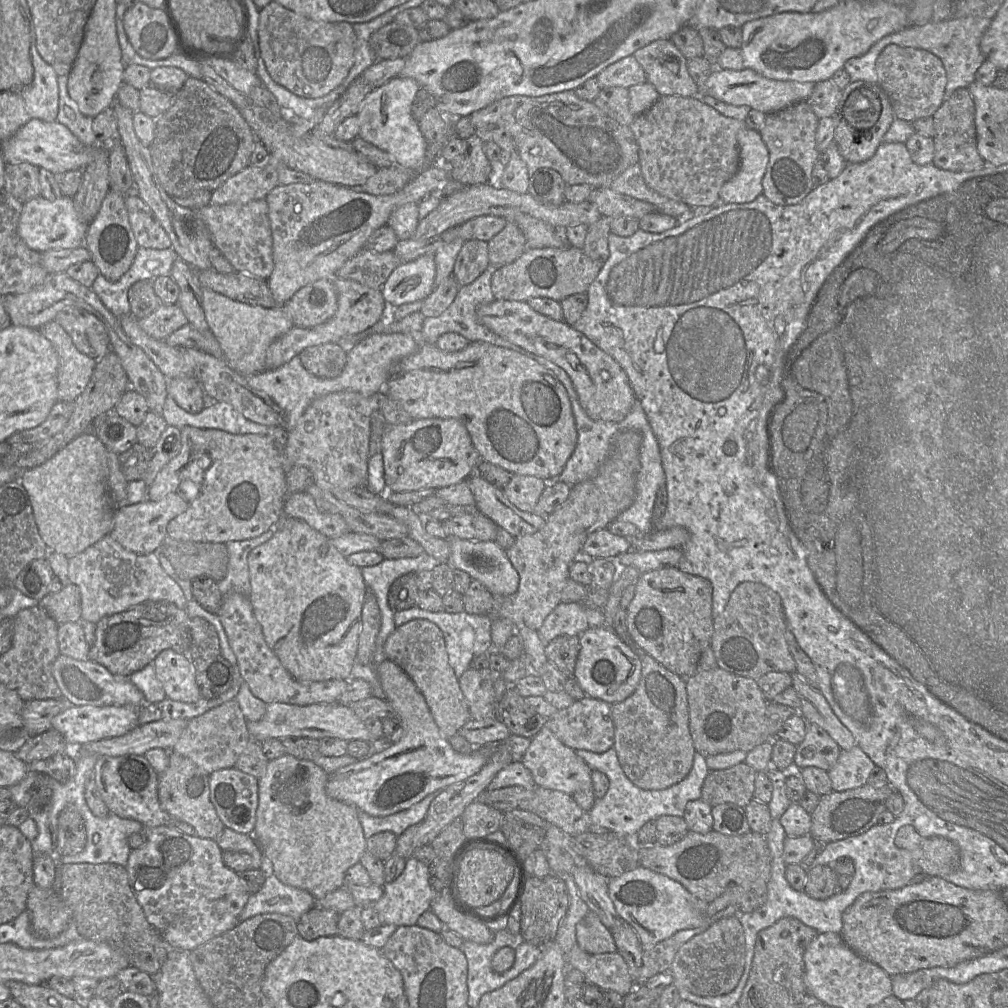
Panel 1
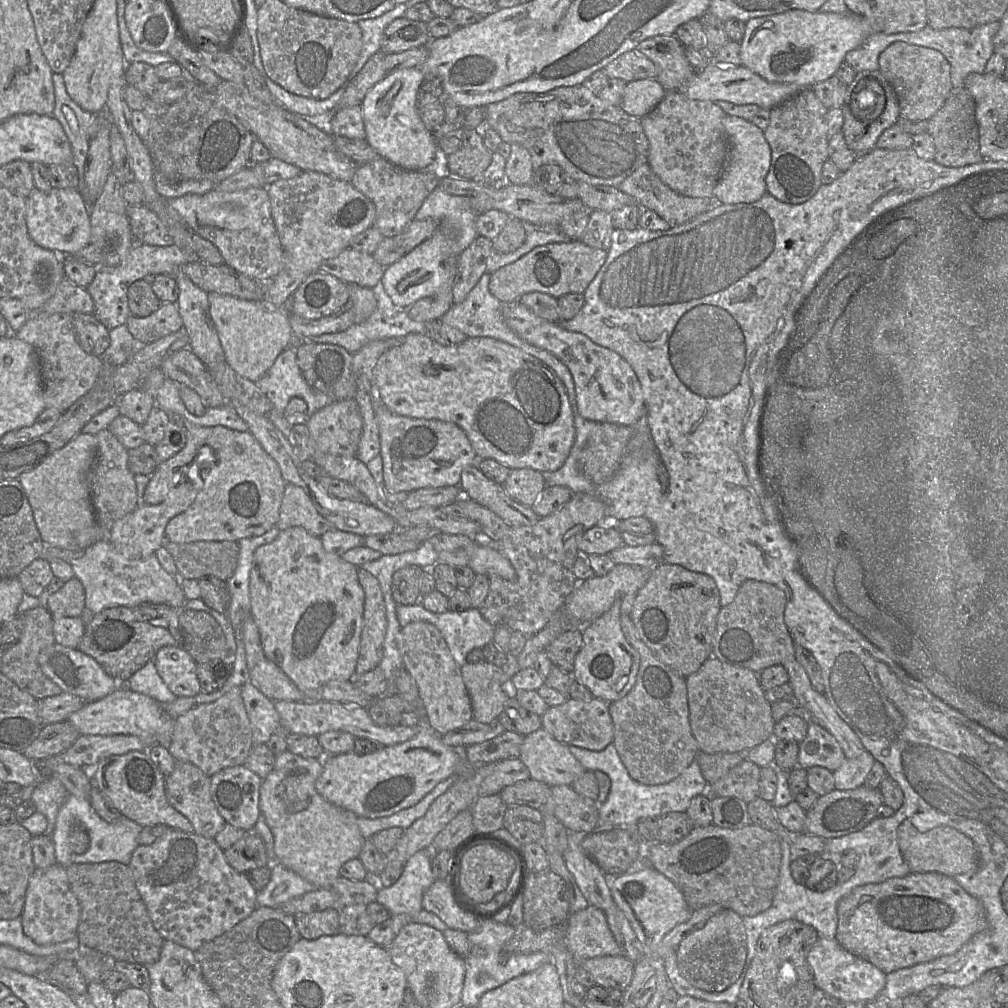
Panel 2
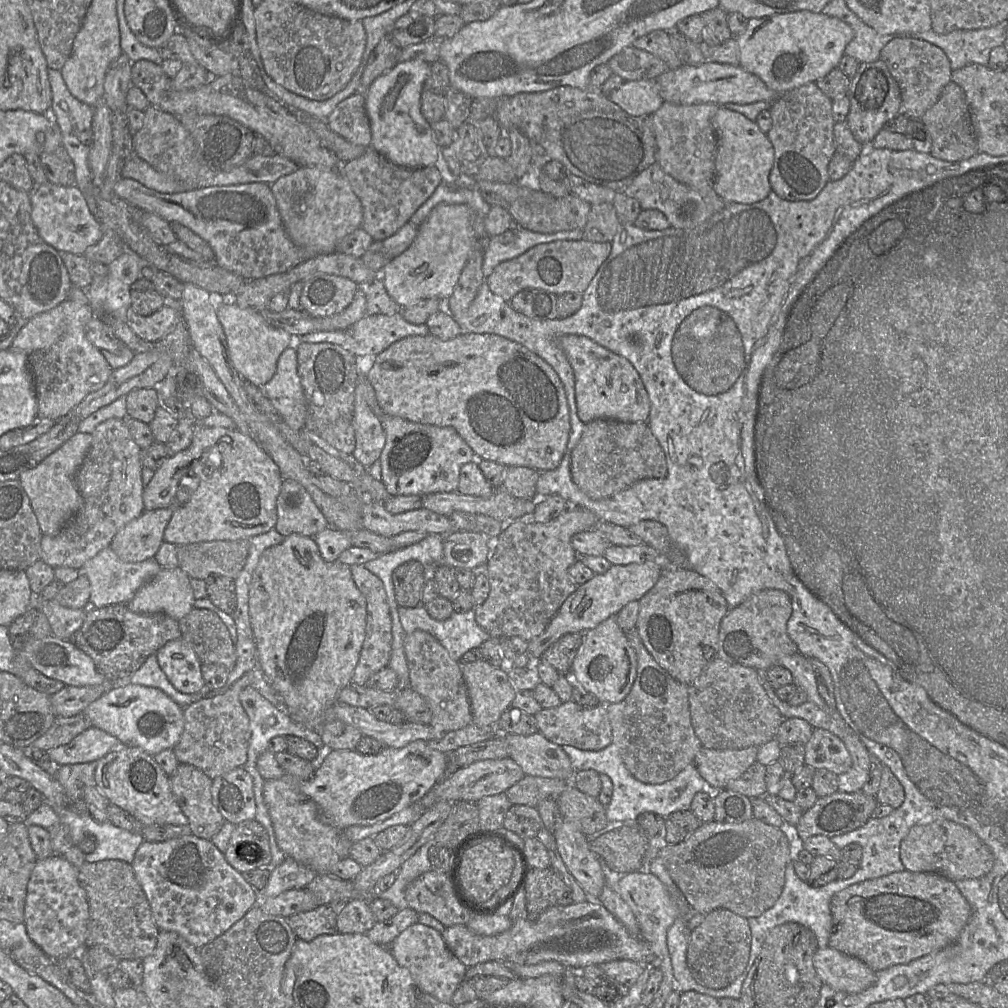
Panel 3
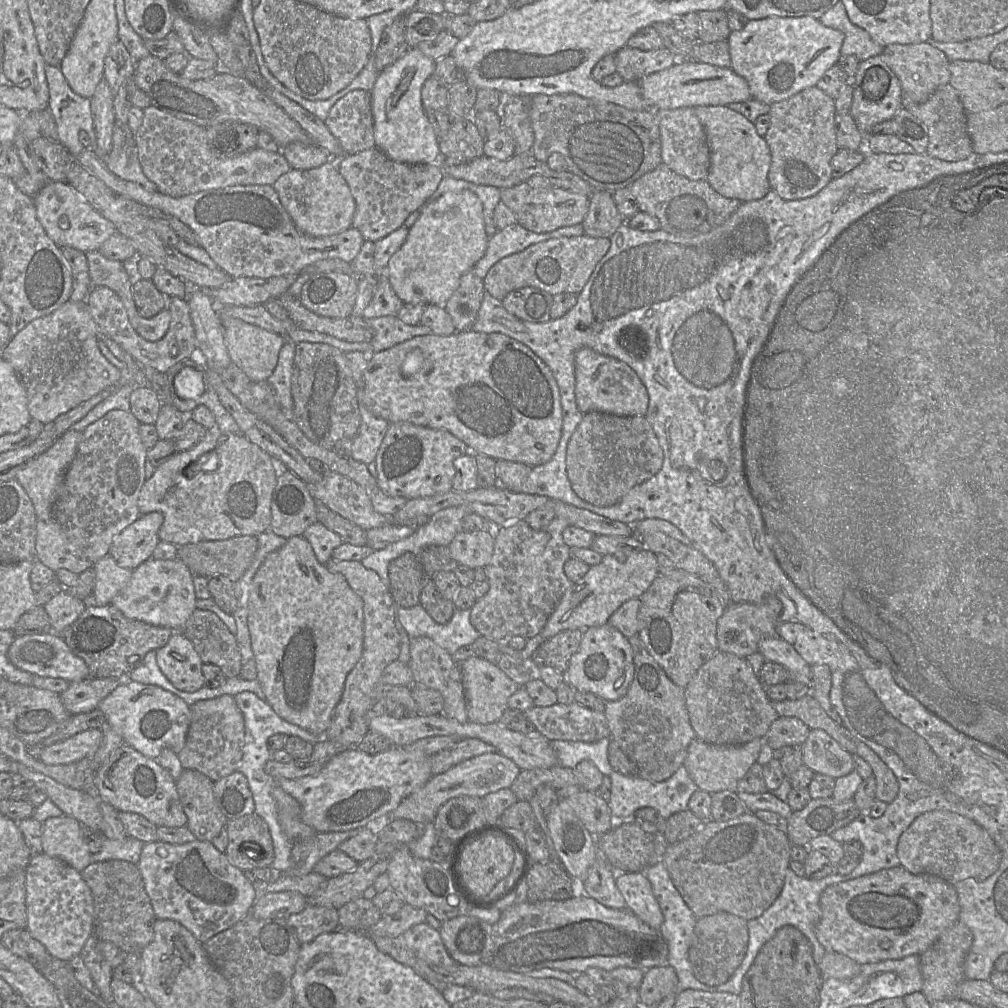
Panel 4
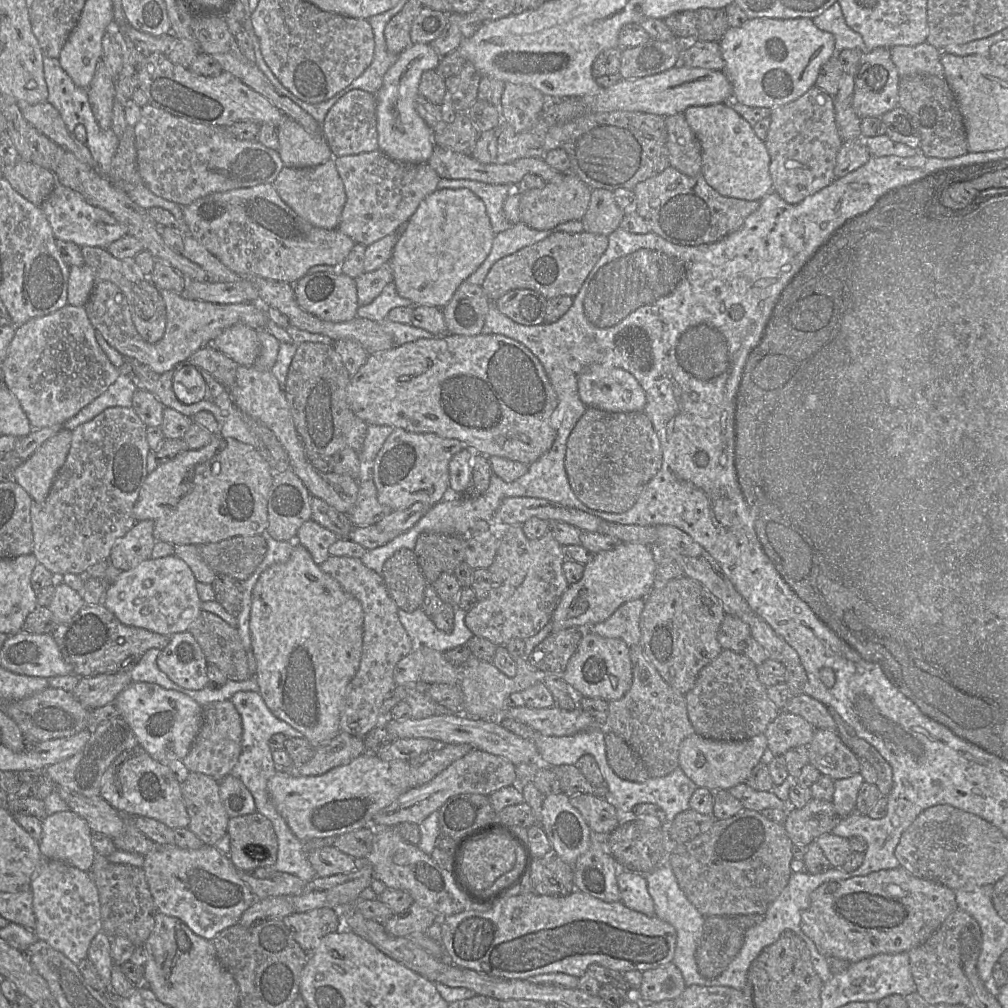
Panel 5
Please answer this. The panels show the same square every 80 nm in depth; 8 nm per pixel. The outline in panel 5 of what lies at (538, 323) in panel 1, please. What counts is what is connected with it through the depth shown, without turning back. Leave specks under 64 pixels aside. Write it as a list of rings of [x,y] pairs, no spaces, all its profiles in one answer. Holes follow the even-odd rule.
[[[594,364],[578,377],[578,393],[587,407],[607,412],[643,411],[646,395],[635,377],[621,369]]]

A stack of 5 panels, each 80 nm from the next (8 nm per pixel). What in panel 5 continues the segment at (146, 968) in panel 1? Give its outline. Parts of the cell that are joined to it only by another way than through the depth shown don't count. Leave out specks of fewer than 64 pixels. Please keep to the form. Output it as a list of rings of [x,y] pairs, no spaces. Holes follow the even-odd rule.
[[[109,862],[100,871],[89,872],[99,894],[102,931],[110,938],[123,936],[136,947],[145,945],[159,912],[142,867]]]

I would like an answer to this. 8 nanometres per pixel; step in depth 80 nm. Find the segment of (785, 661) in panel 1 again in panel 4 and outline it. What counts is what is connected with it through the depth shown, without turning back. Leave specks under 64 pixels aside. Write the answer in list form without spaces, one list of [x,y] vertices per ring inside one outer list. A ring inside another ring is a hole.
[[[773,595],[766,597],[763,602],[758,604],[730,604],[718,621],[717,640],[719,650],[744,658],[759,651],[761,640],[778,636],[776,626],[782,608],[782,602]]]

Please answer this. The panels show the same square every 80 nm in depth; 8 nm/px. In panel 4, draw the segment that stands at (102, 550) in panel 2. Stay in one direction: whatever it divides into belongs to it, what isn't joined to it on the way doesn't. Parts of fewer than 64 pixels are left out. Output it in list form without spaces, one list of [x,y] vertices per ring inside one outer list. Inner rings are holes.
[[[107,554],[93,566],[96,582],[92,594],[97,605],[111,605],[112,599],[127,585],[132,571],[117,565],[114,558]]]

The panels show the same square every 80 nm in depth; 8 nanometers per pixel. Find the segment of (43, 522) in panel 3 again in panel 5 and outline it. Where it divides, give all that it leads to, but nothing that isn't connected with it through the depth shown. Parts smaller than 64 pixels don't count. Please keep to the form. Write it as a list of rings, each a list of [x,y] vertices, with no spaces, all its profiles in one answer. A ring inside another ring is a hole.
[[[61,429],[45,441],[12,473],[18,483],[37,503],[46,500],[58,471],[65,463],[72,440],[72,431]]]

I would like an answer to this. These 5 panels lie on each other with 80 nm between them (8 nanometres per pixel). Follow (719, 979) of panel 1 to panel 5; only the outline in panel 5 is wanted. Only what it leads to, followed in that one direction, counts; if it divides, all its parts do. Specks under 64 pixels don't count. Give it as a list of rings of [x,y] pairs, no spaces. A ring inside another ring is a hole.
[[[731,916],[705,917],[696,950],[699,974],[705,978],[722,974],[739,954],[746,930]]]

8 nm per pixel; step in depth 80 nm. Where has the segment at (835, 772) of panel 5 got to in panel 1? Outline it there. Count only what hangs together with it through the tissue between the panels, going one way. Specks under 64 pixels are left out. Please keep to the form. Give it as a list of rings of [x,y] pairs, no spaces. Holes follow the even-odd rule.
[[[808,723],[805,737],[797,745],[794,764],[799,769],[814,766],[828,772],[836,764],[840,752],[841,748],[824,729]]]

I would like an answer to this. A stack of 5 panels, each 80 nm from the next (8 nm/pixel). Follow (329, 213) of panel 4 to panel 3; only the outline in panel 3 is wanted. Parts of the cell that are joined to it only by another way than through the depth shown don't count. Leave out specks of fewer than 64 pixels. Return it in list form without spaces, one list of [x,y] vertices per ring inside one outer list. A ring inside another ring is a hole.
[[[299,167],[275,181],[271,190],[288,236],[314,255],[335,252],[340,240],[361,227],[362,204],[339,170]]]

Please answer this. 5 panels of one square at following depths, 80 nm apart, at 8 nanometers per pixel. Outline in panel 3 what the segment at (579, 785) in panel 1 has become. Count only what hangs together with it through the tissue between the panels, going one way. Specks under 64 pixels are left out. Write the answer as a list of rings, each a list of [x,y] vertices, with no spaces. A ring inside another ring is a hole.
[[[540,732],[531,735],[509,733],[504,734],[504,737],[509,757],[522,768],[525,775],[558,778],[571,783],[575,770],[562,746],[549,741]]]

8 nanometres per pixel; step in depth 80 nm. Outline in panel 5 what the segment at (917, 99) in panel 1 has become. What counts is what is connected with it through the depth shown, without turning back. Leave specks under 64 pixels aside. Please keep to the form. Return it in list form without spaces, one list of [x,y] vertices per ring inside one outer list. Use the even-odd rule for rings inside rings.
[[[927,41],[916,46],[897,45],[890,52],[900,78],[921,74],[944,77],[941,51]]]

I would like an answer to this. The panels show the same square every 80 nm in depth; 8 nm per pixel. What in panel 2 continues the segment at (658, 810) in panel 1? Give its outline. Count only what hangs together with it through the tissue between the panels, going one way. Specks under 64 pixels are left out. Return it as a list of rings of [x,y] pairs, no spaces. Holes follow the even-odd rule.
[[[613,743],[602,751],[590,751],[577,746],[569,746],[568,748],[585,770],[602,771],[610,778],[611,787],[608,797],[598,805],[602,824],[613,824],[617,827],[635,827],[642,818],[661,817],[671,812],[686,812],[692,798],[707,794],[709,784],[703,777],[696,759],[672,781],[665,784],[644,785],[629,775]]]

